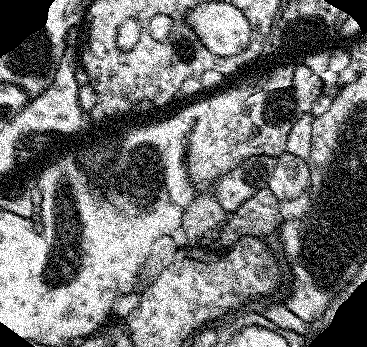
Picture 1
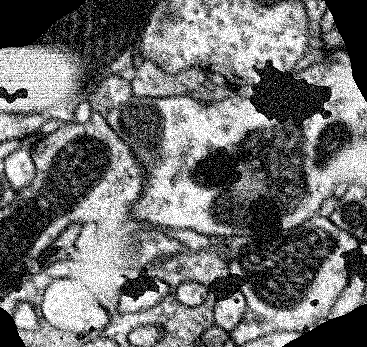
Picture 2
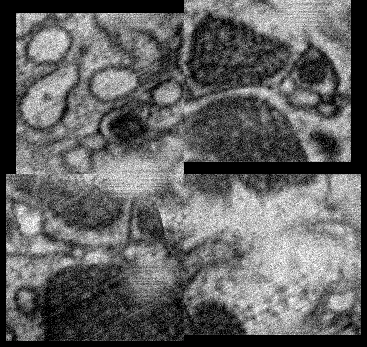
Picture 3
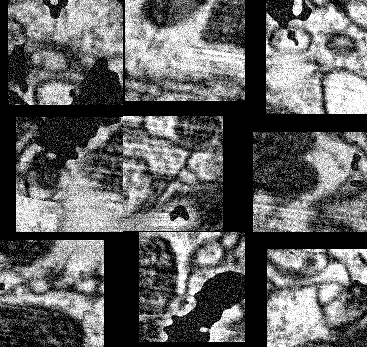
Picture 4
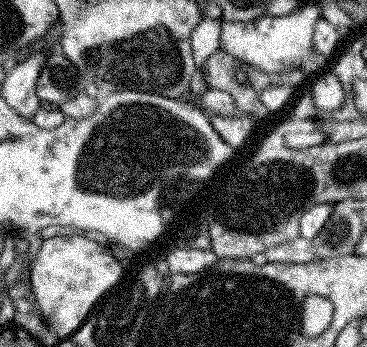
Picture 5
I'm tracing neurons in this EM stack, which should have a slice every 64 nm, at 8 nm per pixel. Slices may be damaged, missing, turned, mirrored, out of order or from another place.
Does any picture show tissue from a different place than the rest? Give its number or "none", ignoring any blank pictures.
none

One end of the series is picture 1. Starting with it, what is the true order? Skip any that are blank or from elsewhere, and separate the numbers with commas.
1, 4, 2, 3, 5

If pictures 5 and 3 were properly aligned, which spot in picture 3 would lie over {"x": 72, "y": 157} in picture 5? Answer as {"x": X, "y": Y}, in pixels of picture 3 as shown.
{"x": 306, "y": 148}

